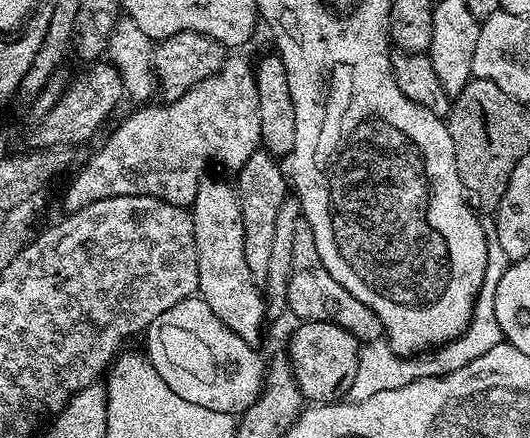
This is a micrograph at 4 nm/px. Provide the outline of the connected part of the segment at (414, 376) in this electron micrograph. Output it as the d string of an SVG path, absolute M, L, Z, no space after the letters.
M484 217L482 224L487 245L485 280L481 284L478 296L475 297L475 307L471 313L471 322L467 330L460 338L455 338L452 342L446 342L443 346L434 347L430 352L414 356L397 353L391 347L391 343L386 340L362 343L357 360L357 377L353 379L353 388L349 388L346 401L369 400L369 396L377 396L377 392L405 388L405 384L416 382L418 378L441 378L444 374L452 374L457 372L457 368L465 368L465 364L477 360L477 356L485 356L489 348L497 348L497 344L505 340L501 332L501 324L497 324L495 297L497 296L497 284L503 273L507 271L509 263L497 237L497 224L494 217Z

